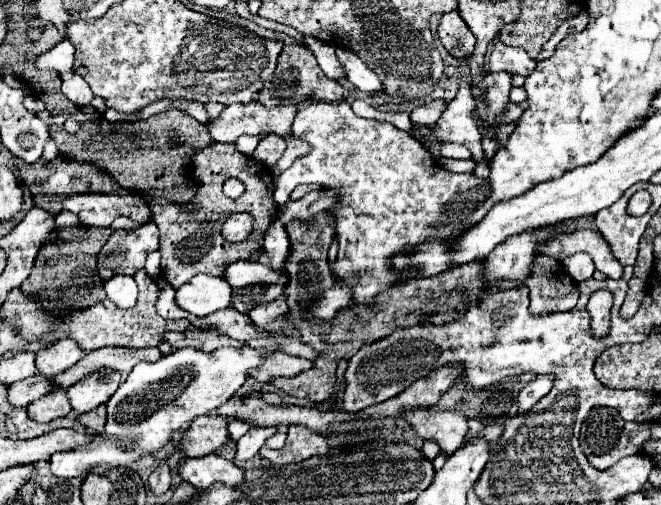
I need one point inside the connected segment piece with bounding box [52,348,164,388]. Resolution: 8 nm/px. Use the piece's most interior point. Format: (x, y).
(122, 360)

